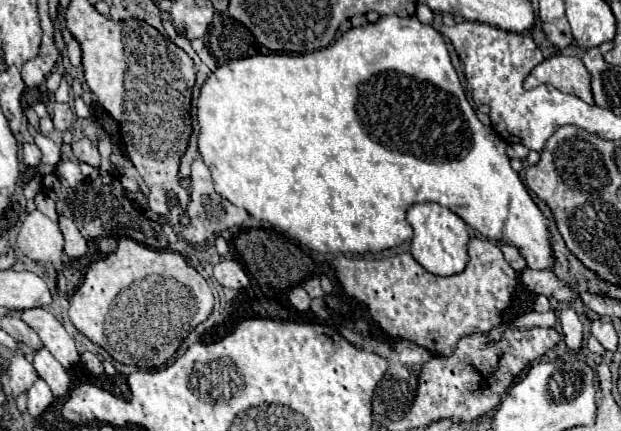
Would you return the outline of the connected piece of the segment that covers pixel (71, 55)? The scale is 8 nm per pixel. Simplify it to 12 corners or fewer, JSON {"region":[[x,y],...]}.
{"region":[[72,37],[66,45],[66,55],[74,67],[82,63],[82,51]]}

